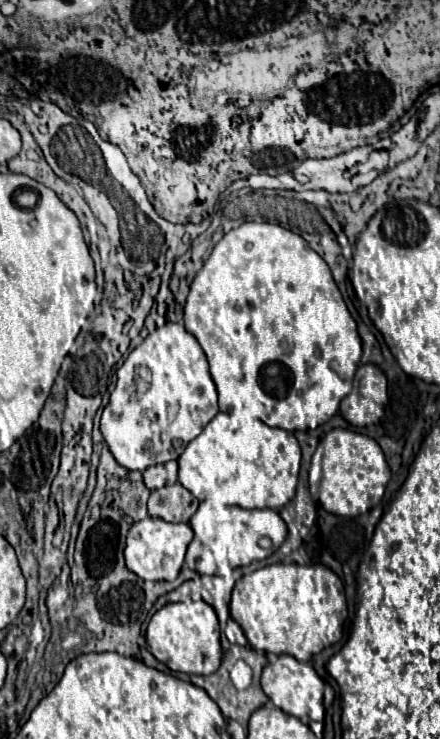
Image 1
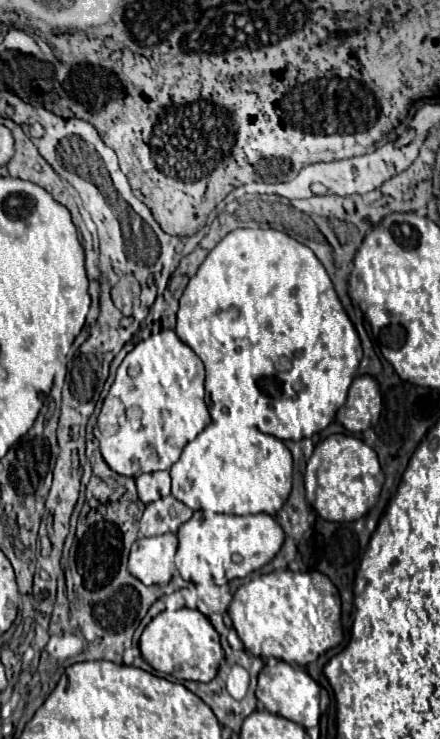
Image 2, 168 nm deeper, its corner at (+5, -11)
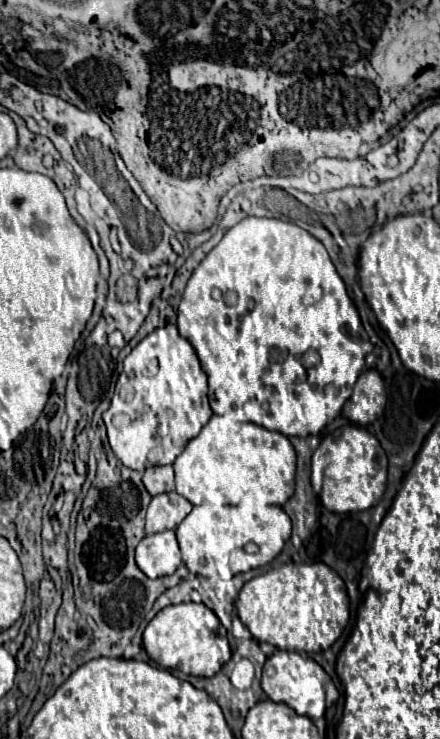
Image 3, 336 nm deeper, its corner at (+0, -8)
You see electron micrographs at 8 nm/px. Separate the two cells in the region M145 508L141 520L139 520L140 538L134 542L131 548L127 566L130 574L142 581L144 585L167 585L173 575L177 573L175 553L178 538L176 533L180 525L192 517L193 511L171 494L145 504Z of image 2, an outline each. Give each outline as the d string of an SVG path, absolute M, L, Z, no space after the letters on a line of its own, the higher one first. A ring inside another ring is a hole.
M171 494L145 504L145 508L139 520L139 534L143 537L176 534L180 525L193 515L190 507Z
M175 533L143 537L134 542L127 562L130 574L144 585L167 585L177 573L175 553L178 538Z

